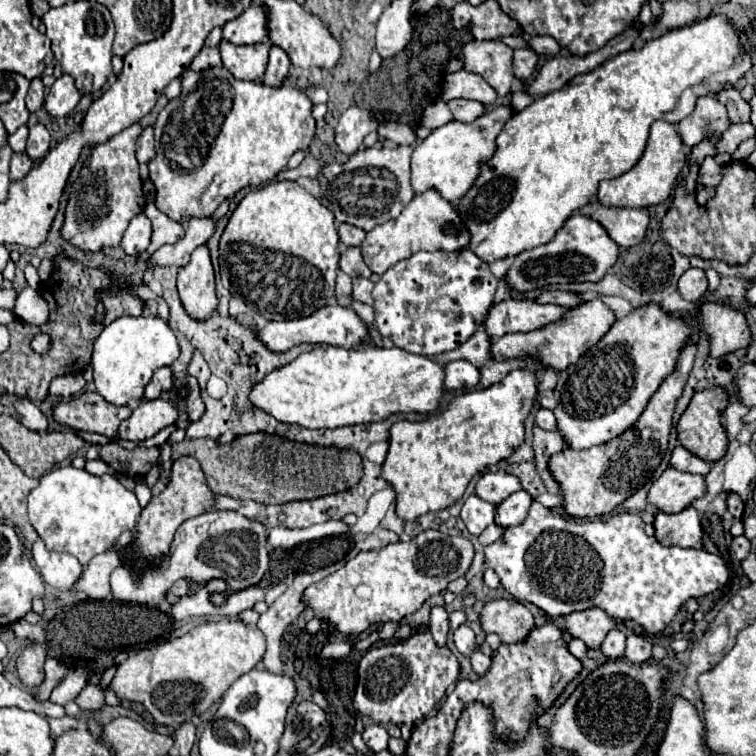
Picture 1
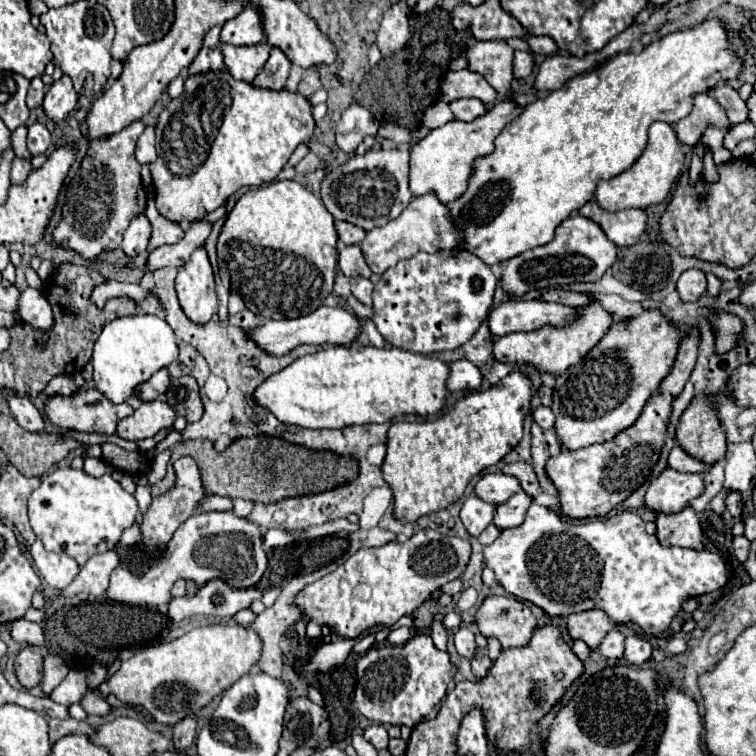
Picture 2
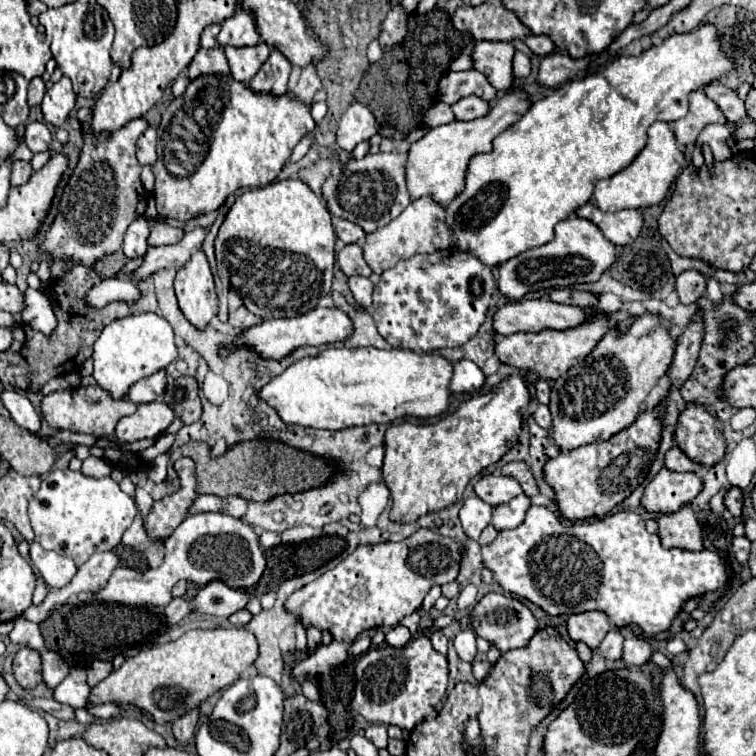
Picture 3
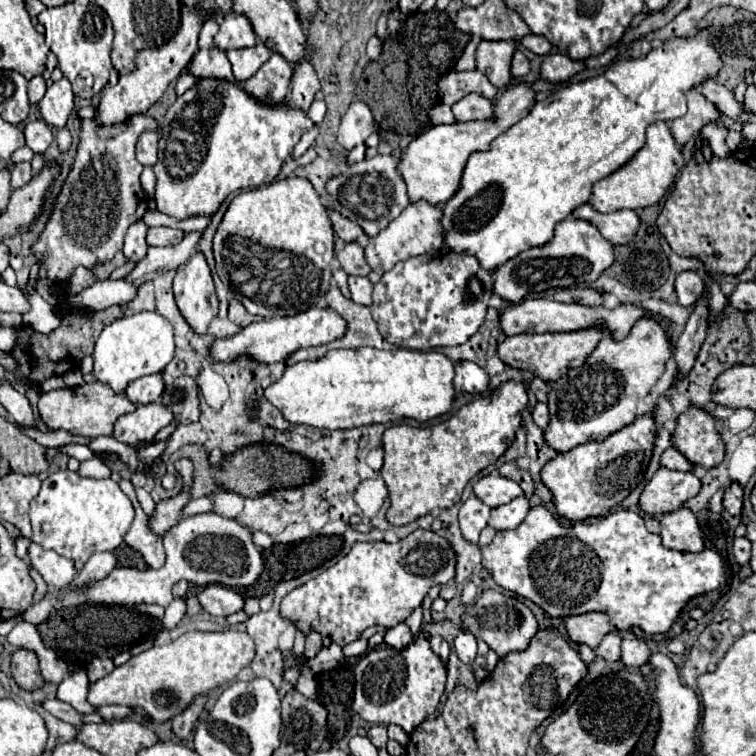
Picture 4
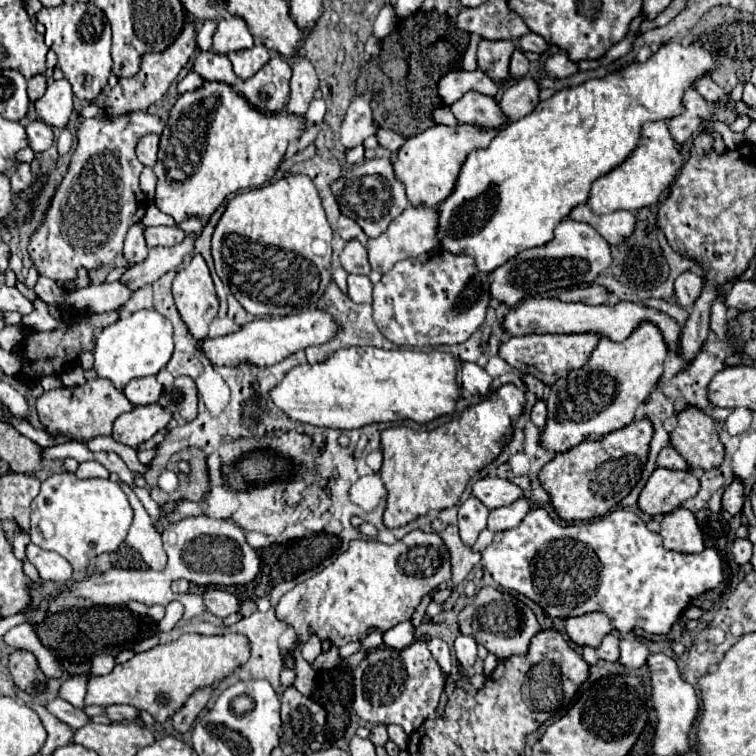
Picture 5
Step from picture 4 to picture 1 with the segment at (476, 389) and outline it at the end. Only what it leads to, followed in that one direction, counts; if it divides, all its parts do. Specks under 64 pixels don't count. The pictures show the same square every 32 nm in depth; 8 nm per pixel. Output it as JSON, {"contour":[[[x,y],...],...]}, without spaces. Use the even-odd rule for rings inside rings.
{"contour":[[[456,360],[446,364],[446,388],[458,390],[458,388],[476,388],[480,382],[480,370],[470,364],[468,360]]]}

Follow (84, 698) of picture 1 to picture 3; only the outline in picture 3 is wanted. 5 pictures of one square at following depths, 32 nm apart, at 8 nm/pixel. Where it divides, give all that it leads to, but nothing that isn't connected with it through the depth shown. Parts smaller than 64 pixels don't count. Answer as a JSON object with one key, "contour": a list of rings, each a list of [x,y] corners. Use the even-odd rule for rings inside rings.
{"contour":[[[88,704],[88,712],[102,718],[102,720],[110,720],[110,718],[120,716],[124,710],[116,704]]]}

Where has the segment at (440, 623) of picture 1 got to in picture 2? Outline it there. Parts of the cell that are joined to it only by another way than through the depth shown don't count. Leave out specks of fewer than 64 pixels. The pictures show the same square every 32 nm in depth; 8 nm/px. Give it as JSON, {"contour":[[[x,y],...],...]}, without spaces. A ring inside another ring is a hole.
{"contour":[[[440,614],[434,616],[434,624],[432,624],[432,640],[436,644],[436,648],[446,650],[446,628],[440,624]]]}

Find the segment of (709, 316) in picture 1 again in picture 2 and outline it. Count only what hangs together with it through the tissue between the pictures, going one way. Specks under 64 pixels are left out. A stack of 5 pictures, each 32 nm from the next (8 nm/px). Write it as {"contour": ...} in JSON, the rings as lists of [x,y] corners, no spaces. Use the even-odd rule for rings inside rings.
{"contour":[[[718,312],[712,316],[712,324],[716,330],[716,352],[728,352],[738,344],[738,334],[742,330],[742,320],[728,312]]]}

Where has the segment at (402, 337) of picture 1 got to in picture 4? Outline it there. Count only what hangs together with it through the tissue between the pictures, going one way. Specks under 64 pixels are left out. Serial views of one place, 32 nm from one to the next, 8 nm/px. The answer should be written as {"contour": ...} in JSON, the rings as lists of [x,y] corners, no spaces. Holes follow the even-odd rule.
{"contour":[[[440,250],[430,256],[422,254],[422,256],[402,260],[392,270],[384,272],[382,280],[374,286],[372,316],[378,324],[380,334],[394,346],[414,348],[414,350],[460,346],[482,326],[490,296],[492,296],[492,274],[482,270],[474,256]]]}

